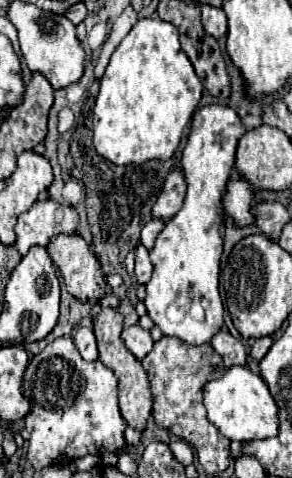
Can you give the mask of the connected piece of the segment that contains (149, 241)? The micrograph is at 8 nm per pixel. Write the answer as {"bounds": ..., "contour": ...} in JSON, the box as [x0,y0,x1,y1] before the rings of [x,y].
{"bounds":[141,219,165,251],"contour":[[[151,219],[151,221],[143,227],[143,231],[141,231],[141,243],[143,243],[143,247],[147,247],[147,249],[151,251],[153,245],[155,245],[155,239],[157,239],[157,235],[161,233],[163,227],[165,227],[165,221],[161,221],[161,219]]]}

